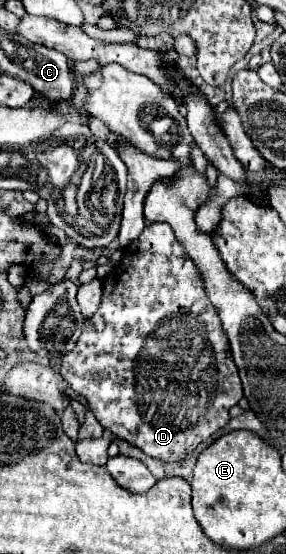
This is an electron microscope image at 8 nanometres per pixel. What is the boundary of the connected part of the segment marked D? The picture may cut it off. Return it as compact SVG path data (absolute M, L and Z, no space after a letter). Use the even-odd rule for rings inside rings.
M148 223L144 227L144 231L140 233L140 237L130 241L124 247L122 261L118 265L114 265L114 269L110 271L110 275L106 275L106 279L102 283L104 283L102 303L92 317L84 319L82 335L78 337L74 349L62 357L62 375L76 393L86 397L90 409L94 411L96 419L100 421L100 425L106 431L110 431L116 437L128 441L130 445L140 447L150 457L156 457L156 459L162 459L162 461L168 461L168 463L180 461L186 455L190 455L202 441L206 441L210 435L214 435L218 429L222 429L230 421L230 413L228 413L230 407L238 405L238 401L242 399L242 383L240 383L238 369L236 369L232 353L230 353L228 339L222 331L222 323L218 319L218 313L216 313L214 305L208 301L208 297L204 293L198 269L192 265L192 259L186 255L186 251L182 251L182 245L174 239L174 233L166 223ZM162 355L166 355L168 361L164 361Z

